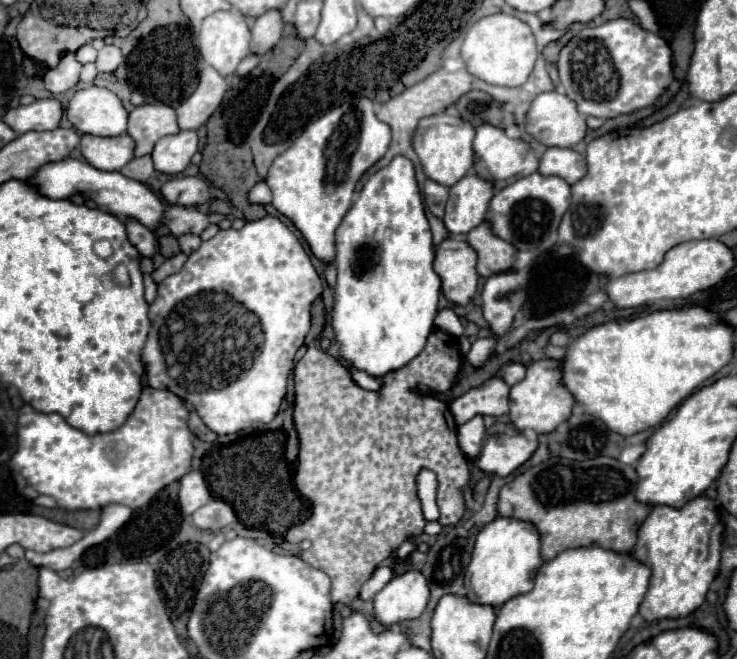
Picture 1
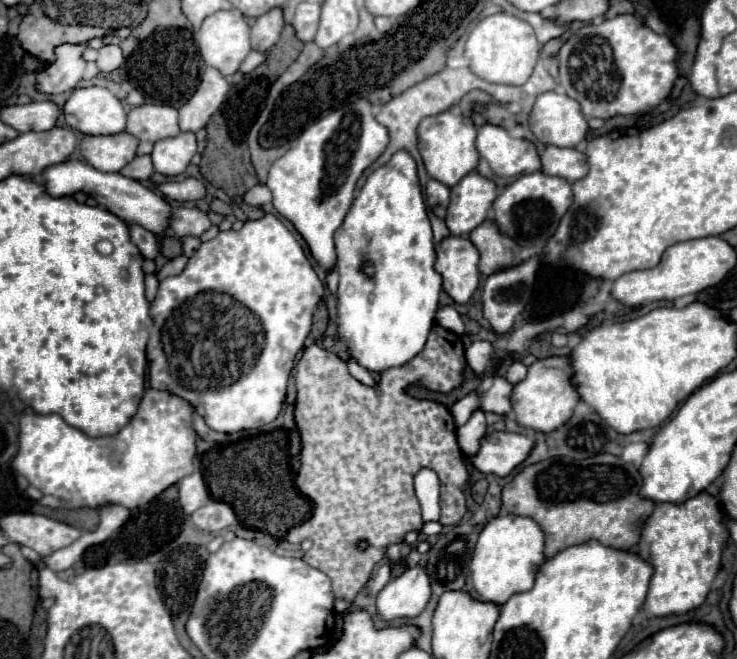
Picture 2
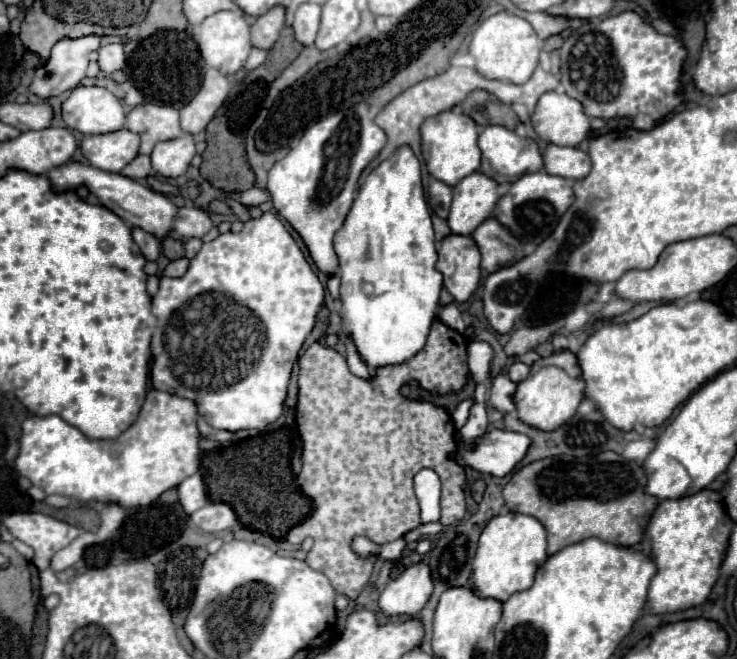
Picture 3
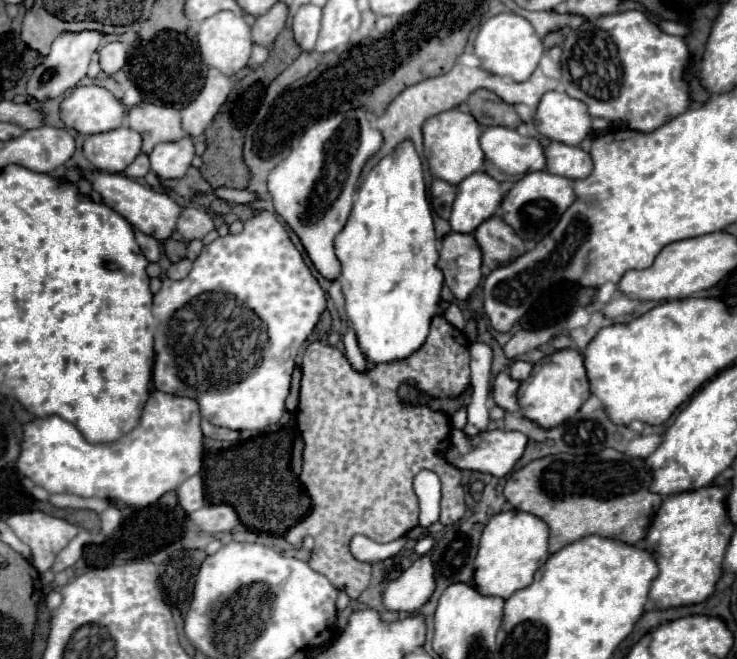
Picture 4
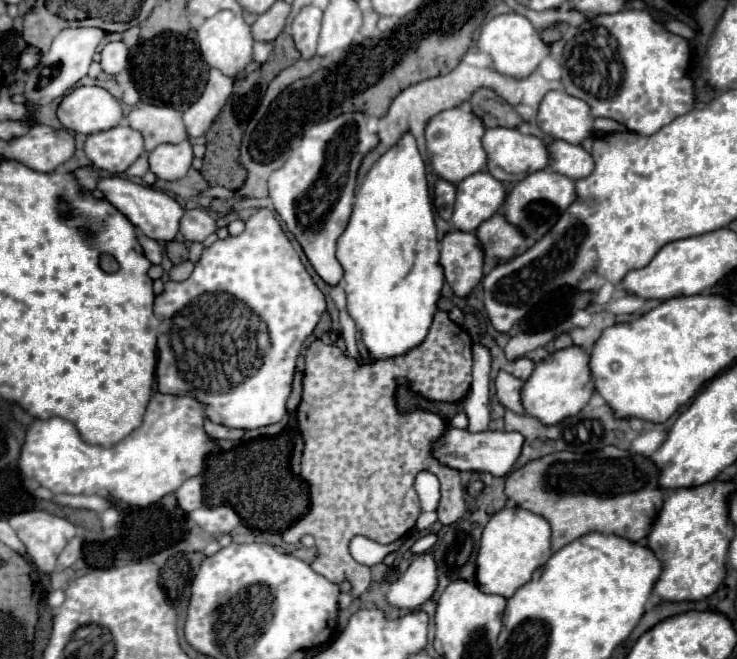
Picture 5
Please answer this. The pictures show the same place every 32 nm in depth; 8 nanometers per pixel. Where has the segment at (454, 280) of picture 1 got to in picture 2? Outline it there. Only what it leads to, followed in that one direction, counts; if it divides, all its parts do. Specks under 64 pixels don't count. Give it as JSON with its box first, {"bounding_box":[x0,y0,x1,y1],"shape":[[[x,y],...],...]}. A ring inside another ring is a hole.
{"bounding_box":[434,236,480,304],"shape":[[[448,236],[440,242],[434,268],[442,274],[444,290],[454,302],[466,304],[476,292],[480,282],[478,262],[478,248],[468,238]]]}

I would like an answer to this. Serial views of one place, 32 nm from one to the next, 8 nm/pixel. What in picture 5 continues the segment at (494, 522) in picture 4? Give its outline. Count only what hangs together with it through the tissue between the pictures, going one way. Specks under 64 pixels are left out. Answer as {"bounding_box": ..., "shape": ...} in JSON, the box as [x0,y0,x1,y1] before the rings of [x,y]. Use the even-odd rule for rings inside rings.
{"bounding_box":[476,504,552,598],"shape":[[[510,504],[496,512],[482,532],[482,544],[476,560],[476,582],[482,588],[482,592],[510,598],[522,584],[530,582],[532,572],[552,556],[550,534],[552,530],[548,520],[522,506]]]}

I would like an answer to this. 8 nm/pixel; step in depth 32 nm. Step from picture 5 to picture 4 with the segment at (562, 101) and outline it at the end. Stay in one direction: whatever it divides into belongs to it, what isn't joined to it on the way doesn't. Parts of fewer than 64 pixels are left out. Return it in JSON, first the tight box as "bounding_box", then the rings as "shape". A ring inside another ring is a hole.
{"bounding_box":[536,92,592,146],"shape":[[[546,92],[536,110],[540,134],[570,146],[578,146],[592,130],[592,116],[584,102],[566,92]]]}

